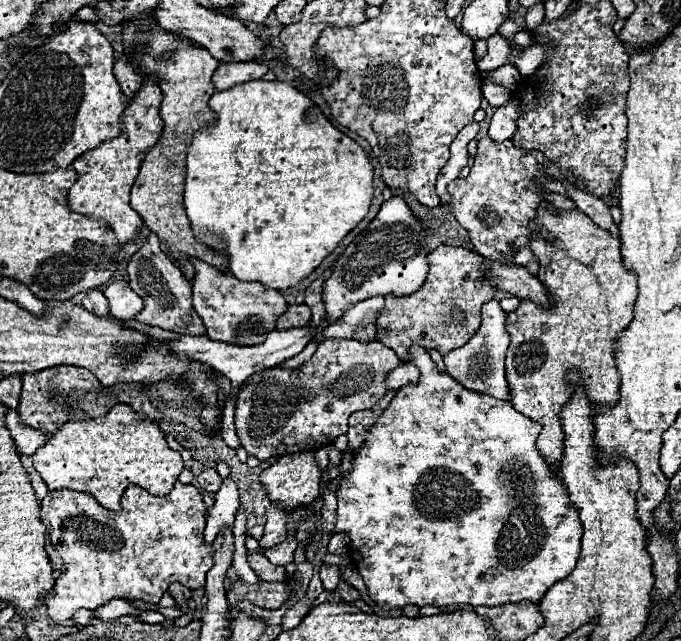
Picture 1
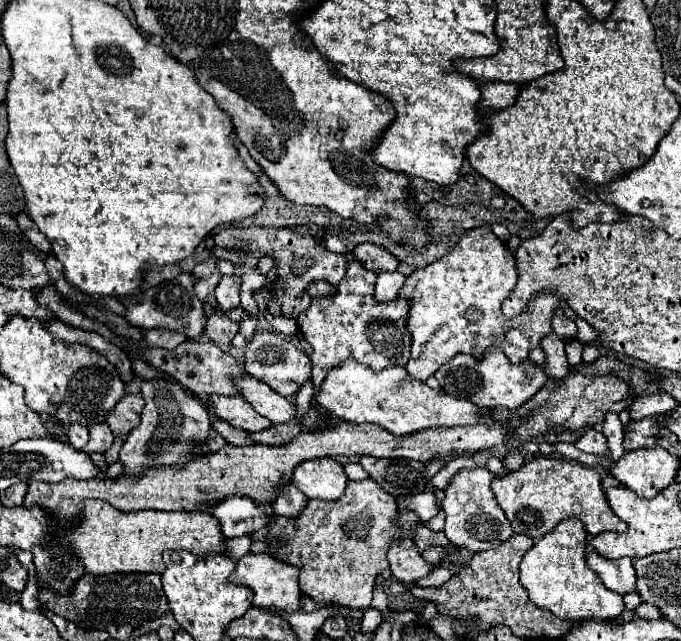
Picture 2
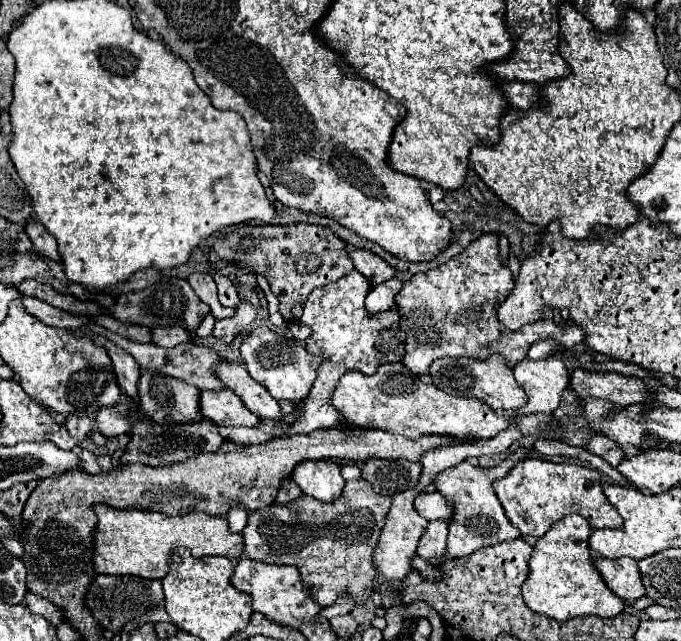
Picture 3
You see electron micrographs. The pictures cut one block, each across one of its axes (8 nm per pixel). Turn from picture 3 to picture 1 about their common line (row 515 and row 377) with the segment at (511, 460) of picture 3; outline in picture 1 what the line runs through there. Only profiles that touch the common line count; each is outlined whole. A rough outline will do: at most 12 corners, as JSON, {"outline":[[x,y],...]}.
{"outline":[[482,306],[482,326],[444,356],[468,390],[510,400],[506,312]]}

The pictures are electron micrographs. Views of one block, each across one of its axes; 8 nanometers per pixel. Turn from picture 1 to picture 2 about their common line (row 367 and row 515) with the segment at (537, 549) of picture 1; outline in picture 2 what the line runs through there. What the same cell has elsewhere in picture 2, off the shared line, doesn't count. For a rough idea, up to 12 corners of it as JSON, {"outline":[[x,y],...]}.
{"outline":[[432,492],[400,496],[398,508],[418,518],[438,514]]}

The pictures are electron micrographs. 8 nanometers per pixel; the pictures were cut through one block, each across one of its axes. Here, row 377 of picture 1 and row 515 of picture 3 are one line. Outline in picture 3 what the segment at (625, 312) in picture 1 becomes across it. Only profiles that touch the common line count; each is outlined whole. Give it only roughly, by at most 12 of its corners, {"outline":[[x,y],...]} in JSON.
{"outline":[[526,458],[494,484],[522,538],[624,526],[598,470]]}

